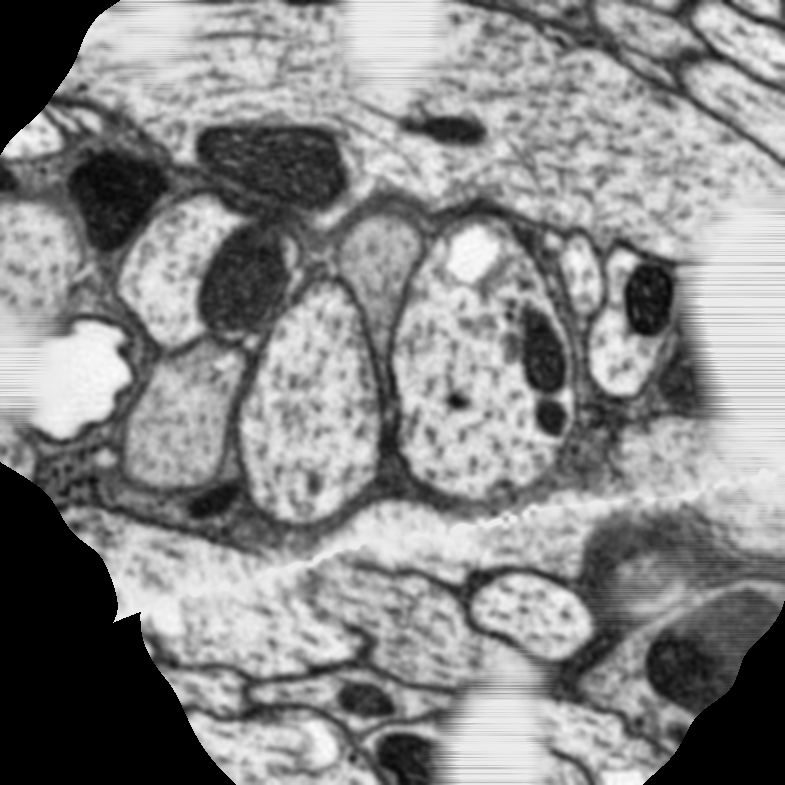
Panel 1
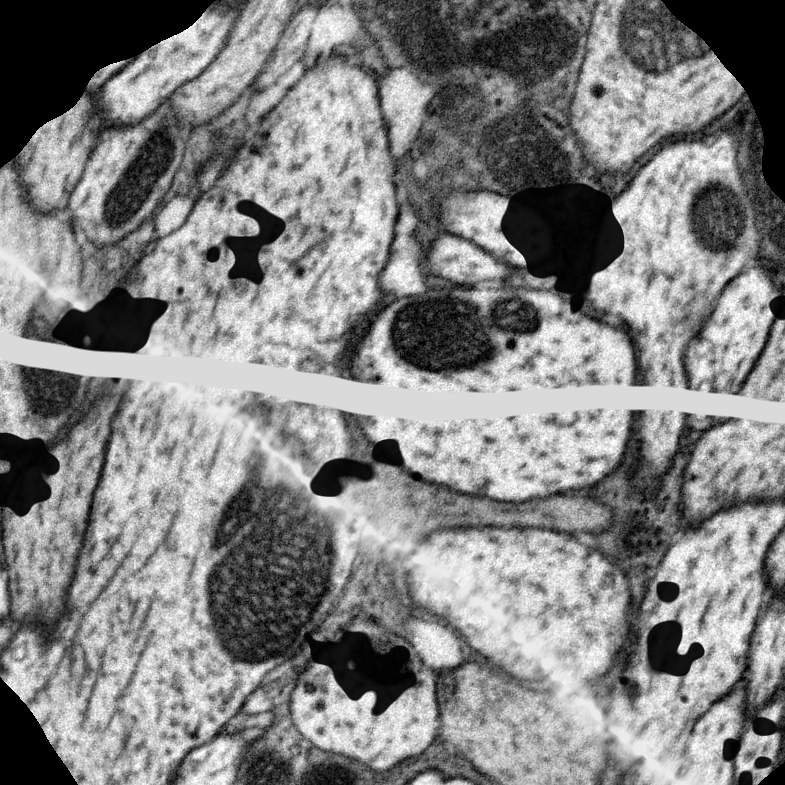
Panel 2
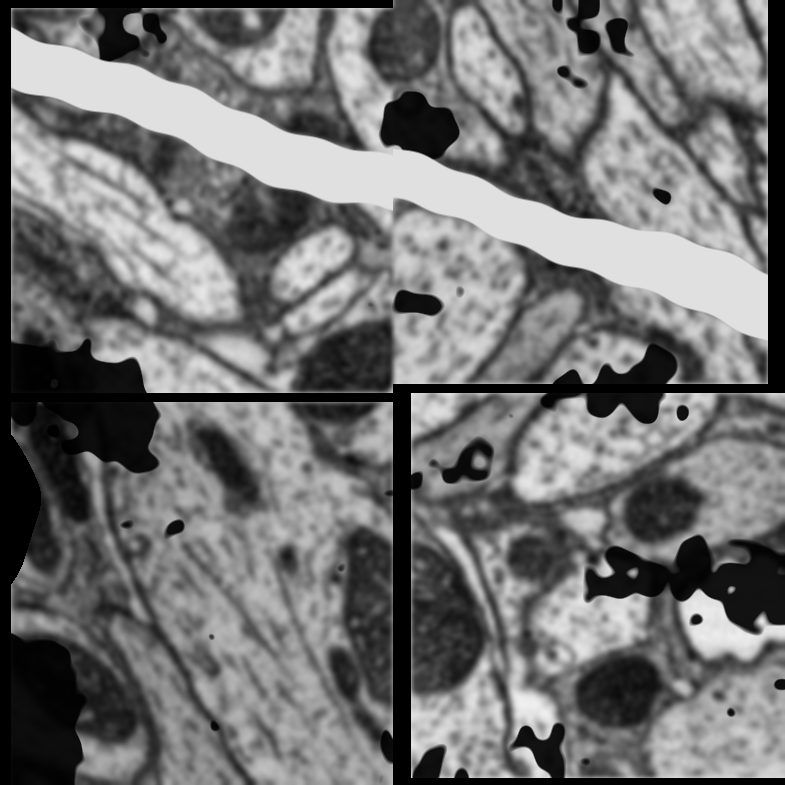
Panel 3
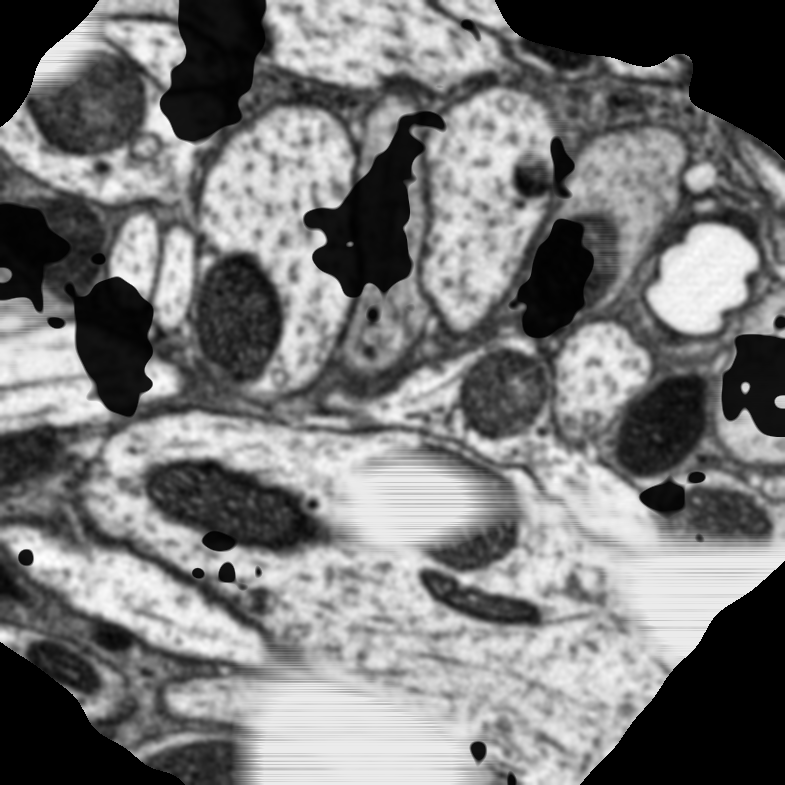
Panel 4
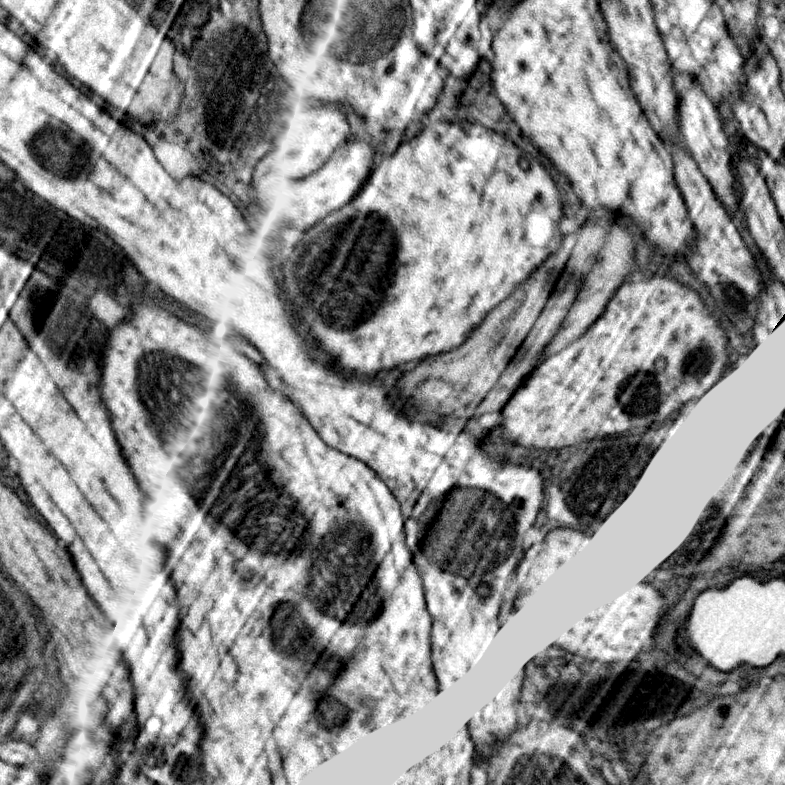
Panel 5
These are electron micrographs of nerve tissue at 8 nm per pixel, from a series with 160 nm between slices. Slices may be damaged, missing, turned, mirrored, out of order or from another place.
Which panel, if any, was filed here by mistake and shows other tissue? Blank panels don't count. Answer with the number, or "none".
none

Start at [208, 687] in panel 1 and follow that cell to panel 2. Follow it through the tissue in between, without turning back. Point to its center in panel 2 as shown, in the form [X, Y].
[779, 635]

